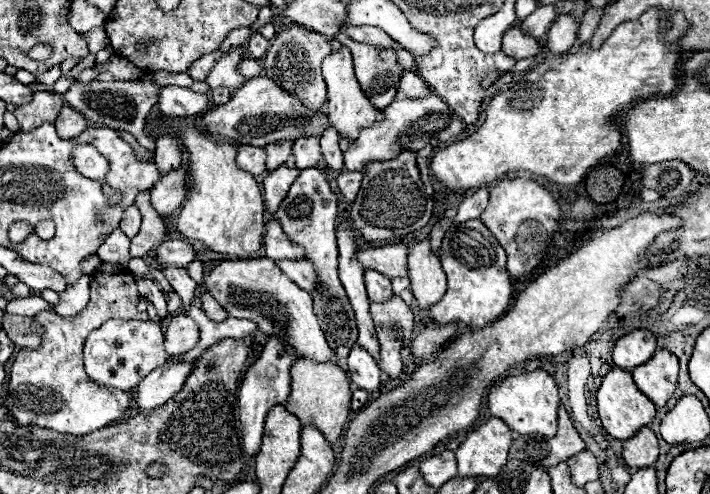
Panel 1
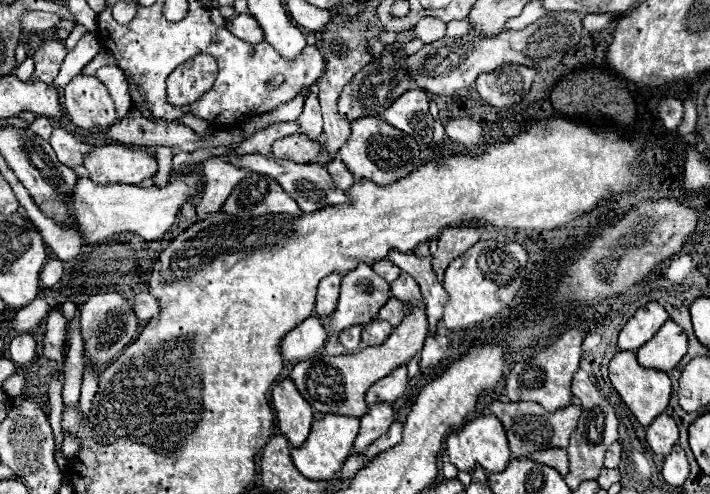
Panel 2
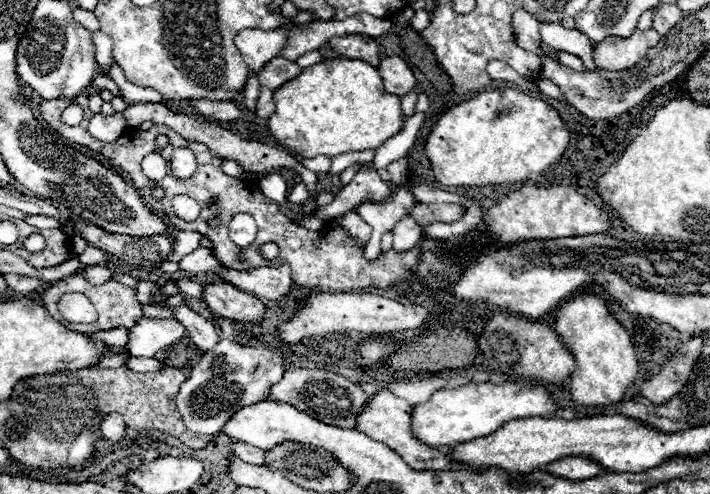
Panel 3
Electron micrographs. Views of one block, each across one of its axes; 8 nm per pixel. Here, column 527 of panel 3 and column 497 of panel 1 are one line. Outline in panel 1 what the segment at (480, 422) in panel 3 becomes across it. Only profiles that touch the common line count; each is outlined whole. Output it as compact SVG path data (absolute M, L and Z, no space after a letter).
M546 370L526 372L520 376L510 376L500 380L494 388L488 392L488 410L494 418L504 420L510 430L516 430L518 434L542 434L542 436L554 436L556 434L556 410L558 410L558 386L554 378Z

